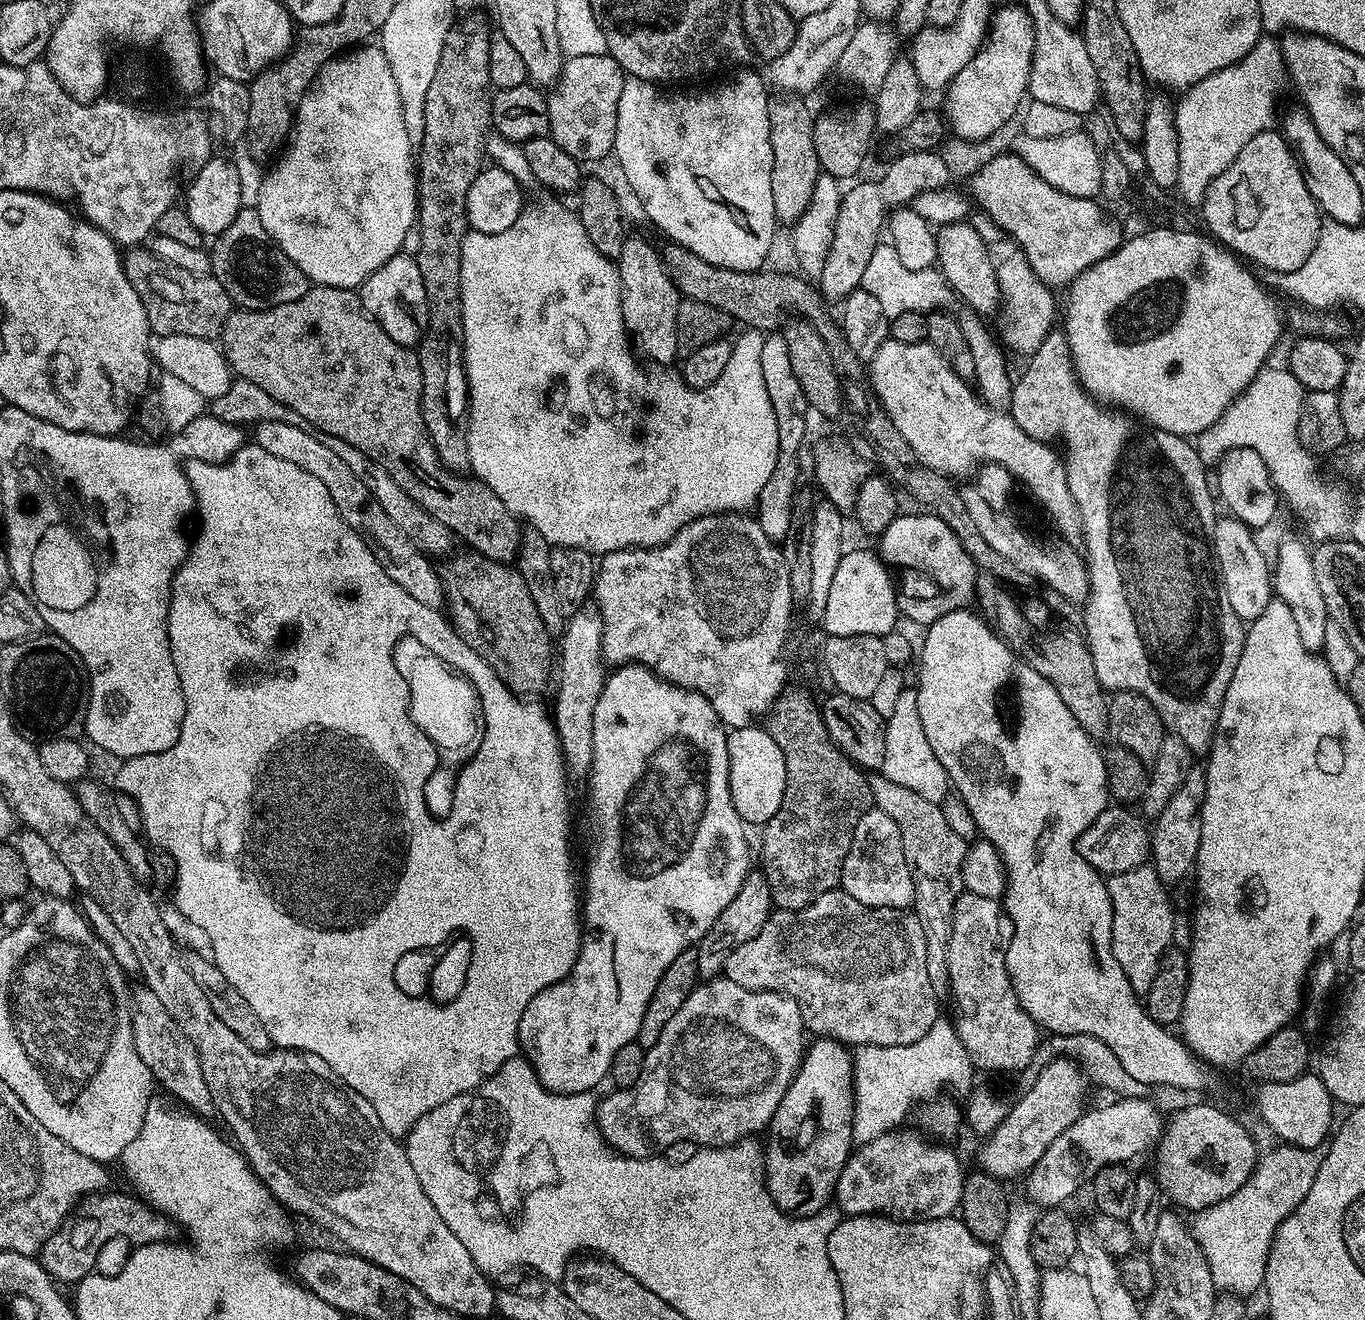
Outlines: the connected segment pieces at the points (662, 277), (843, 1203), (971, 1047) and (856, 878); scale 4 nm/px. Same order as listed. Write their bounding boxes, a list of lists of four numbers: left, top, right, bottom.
[[618,235,682,365],[834,1126,966,1218],[948,890,1038,1072],[839,808,916,910]]

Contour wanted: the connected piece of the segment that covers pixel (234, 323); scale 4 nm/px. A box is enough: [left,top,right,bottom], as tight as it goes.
[222,286,522,564]

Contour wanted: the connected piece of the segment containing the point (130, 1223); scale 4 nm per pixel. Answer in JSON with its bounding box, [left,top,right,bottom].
[38,1190,174,1286]

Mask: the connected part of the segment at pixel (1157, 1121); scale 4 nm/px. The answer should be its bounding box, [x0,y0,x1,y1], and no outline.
[1026,1096,1166,1205]

